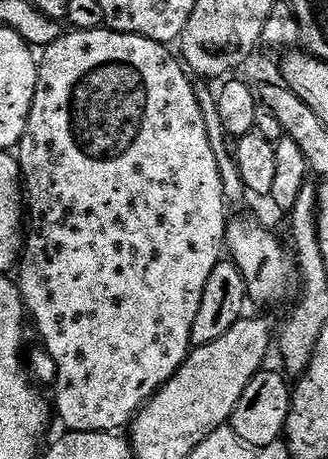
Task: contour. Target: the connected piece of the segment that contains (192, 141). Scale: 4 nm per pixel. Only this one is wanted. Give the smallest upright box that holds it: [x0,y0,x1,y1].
[16,29,228,433]

